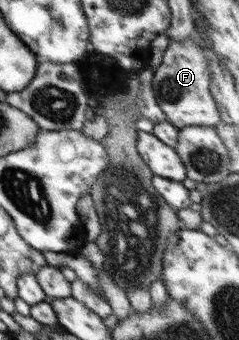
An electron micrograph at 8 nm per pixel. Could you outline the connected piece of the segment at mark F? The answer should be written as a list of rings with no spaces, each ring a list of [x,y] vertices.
[[[191,36],[183,41],[169,40],[161,64],[152,73],[151,85],[157,105],[166,115],[166,121],[178,130],[191,126],[214,128],[221,121],[221,116],[210,90],[211,74],[206,52],[193,43]]]

